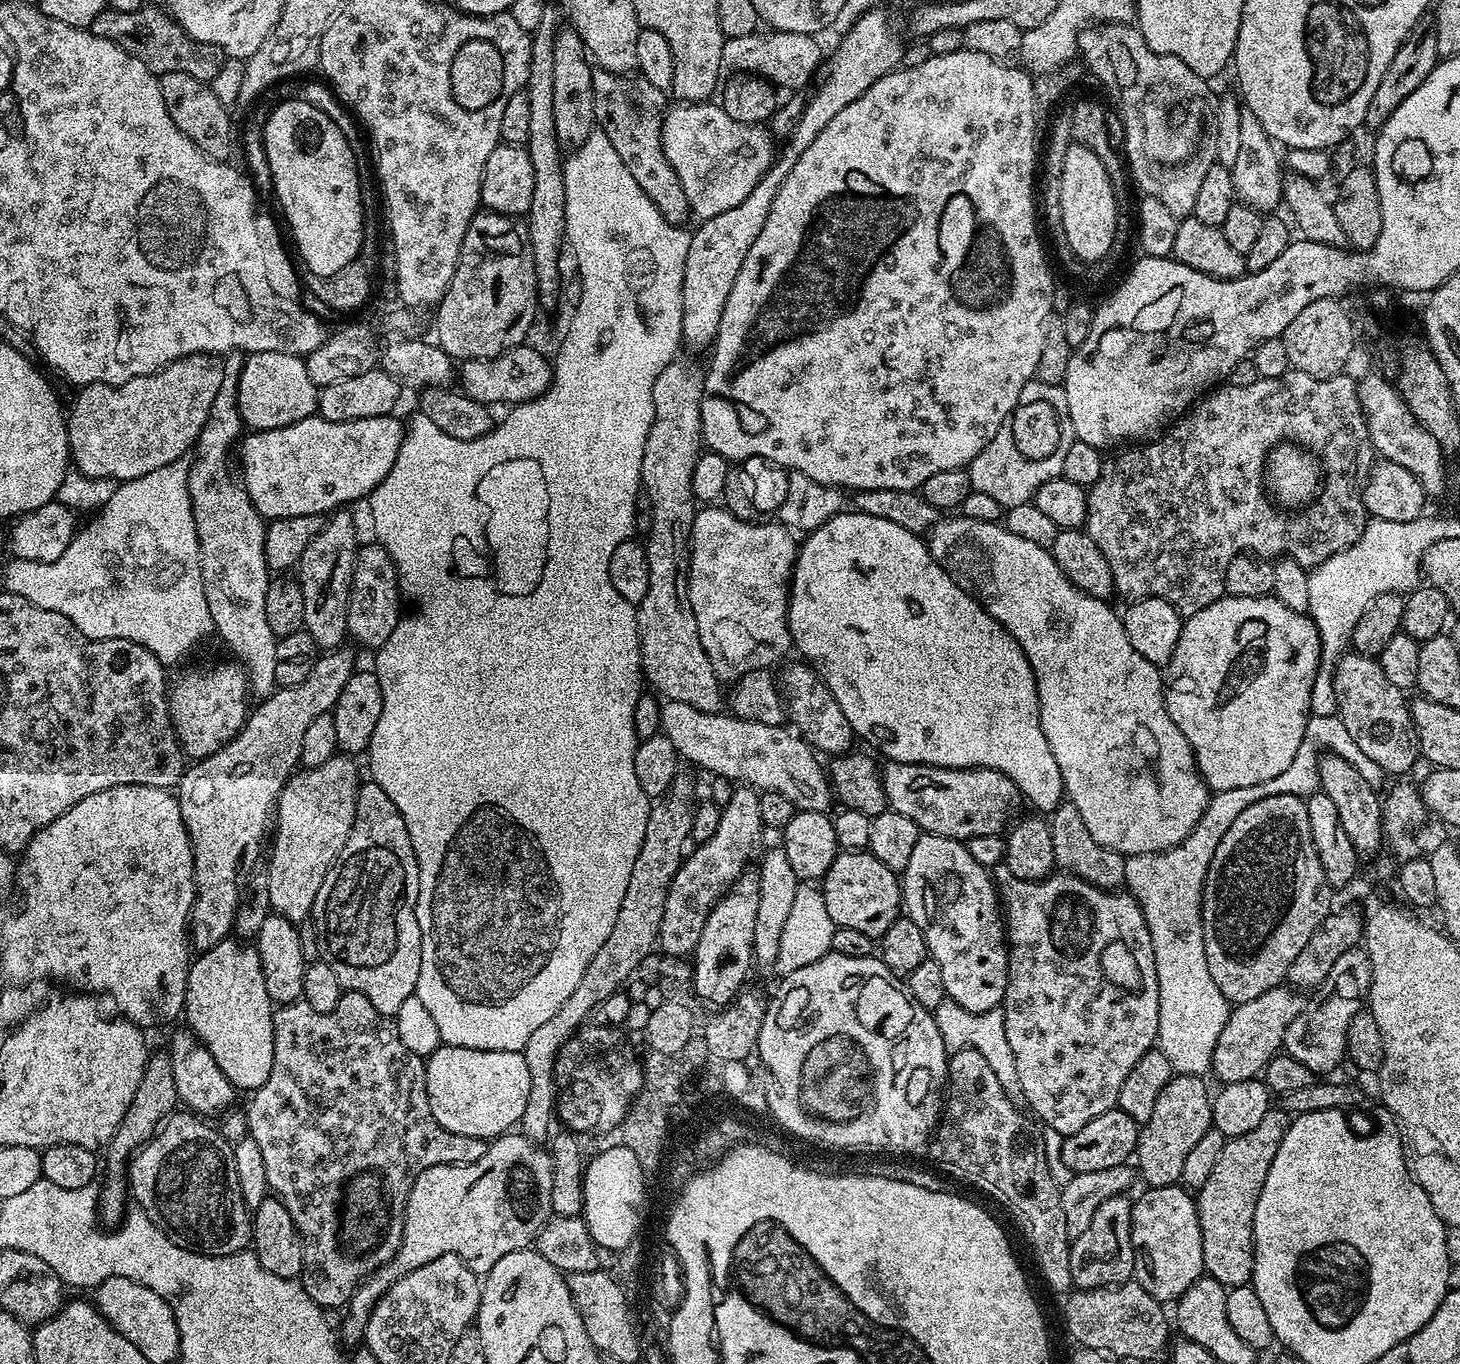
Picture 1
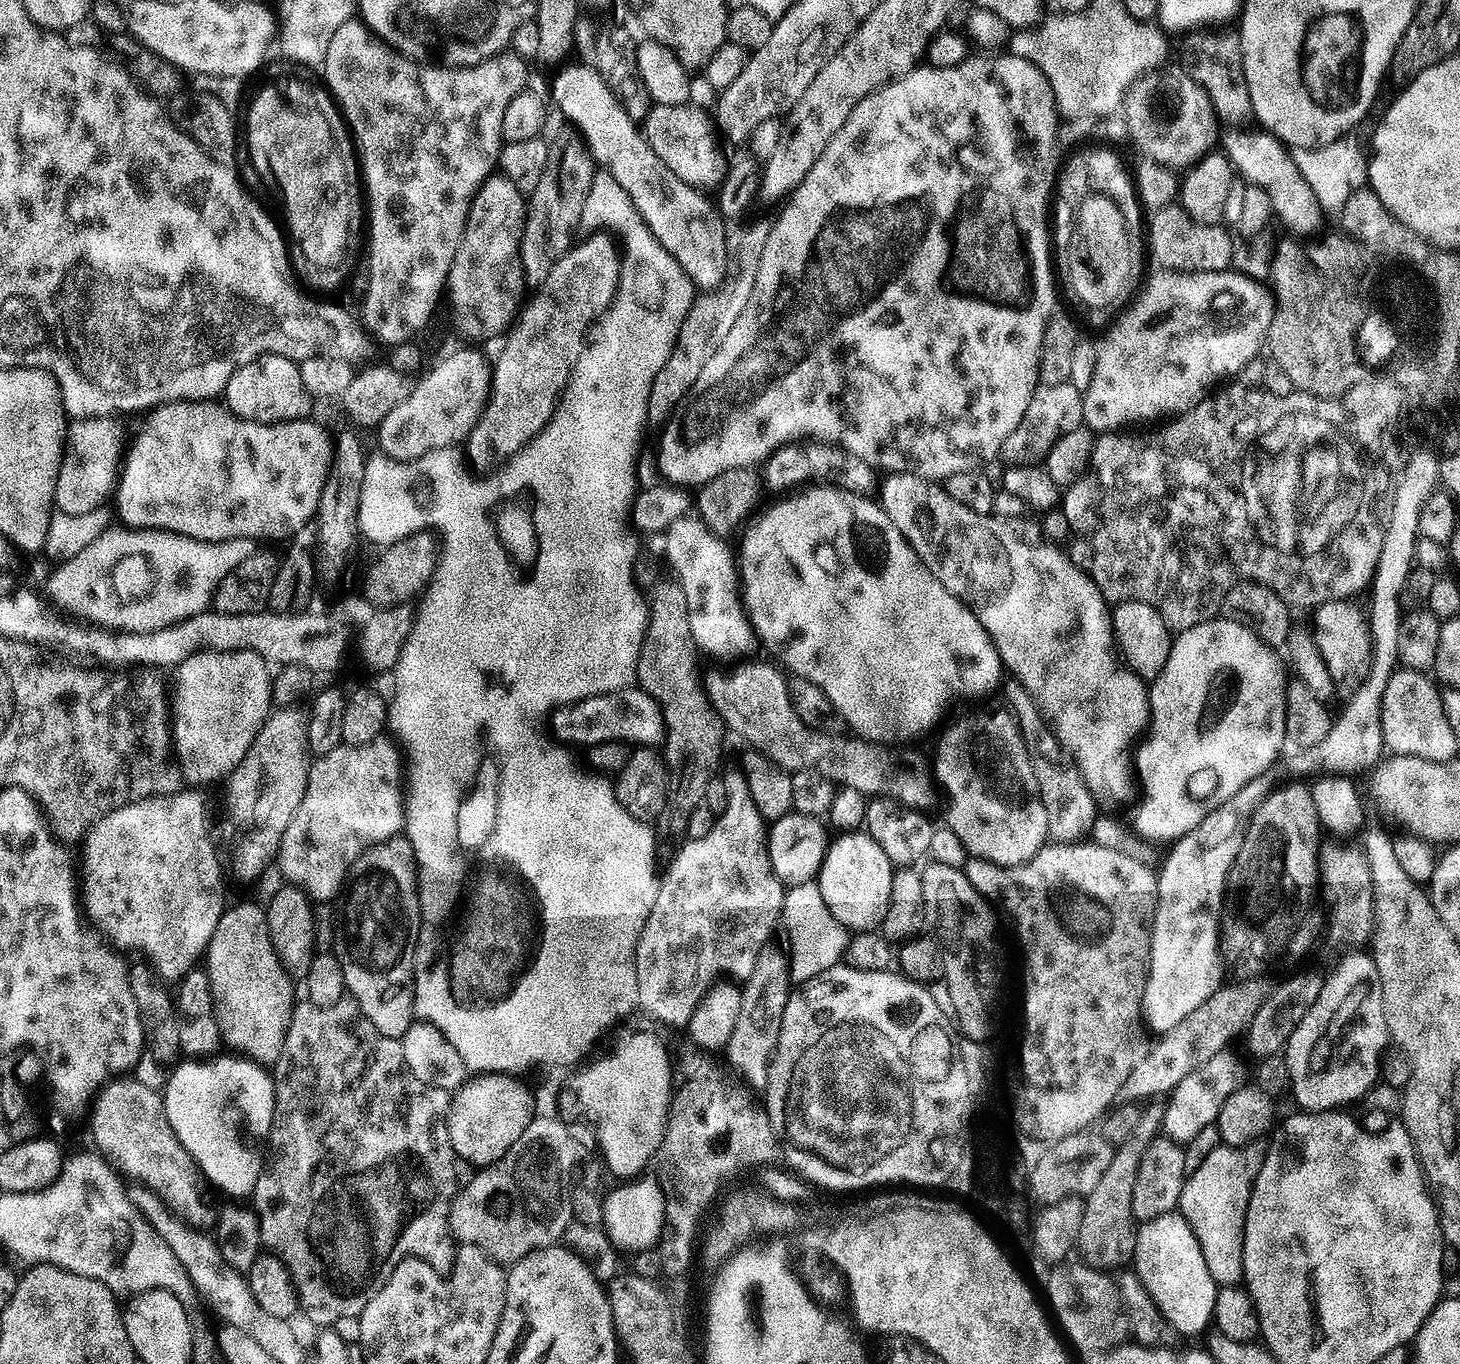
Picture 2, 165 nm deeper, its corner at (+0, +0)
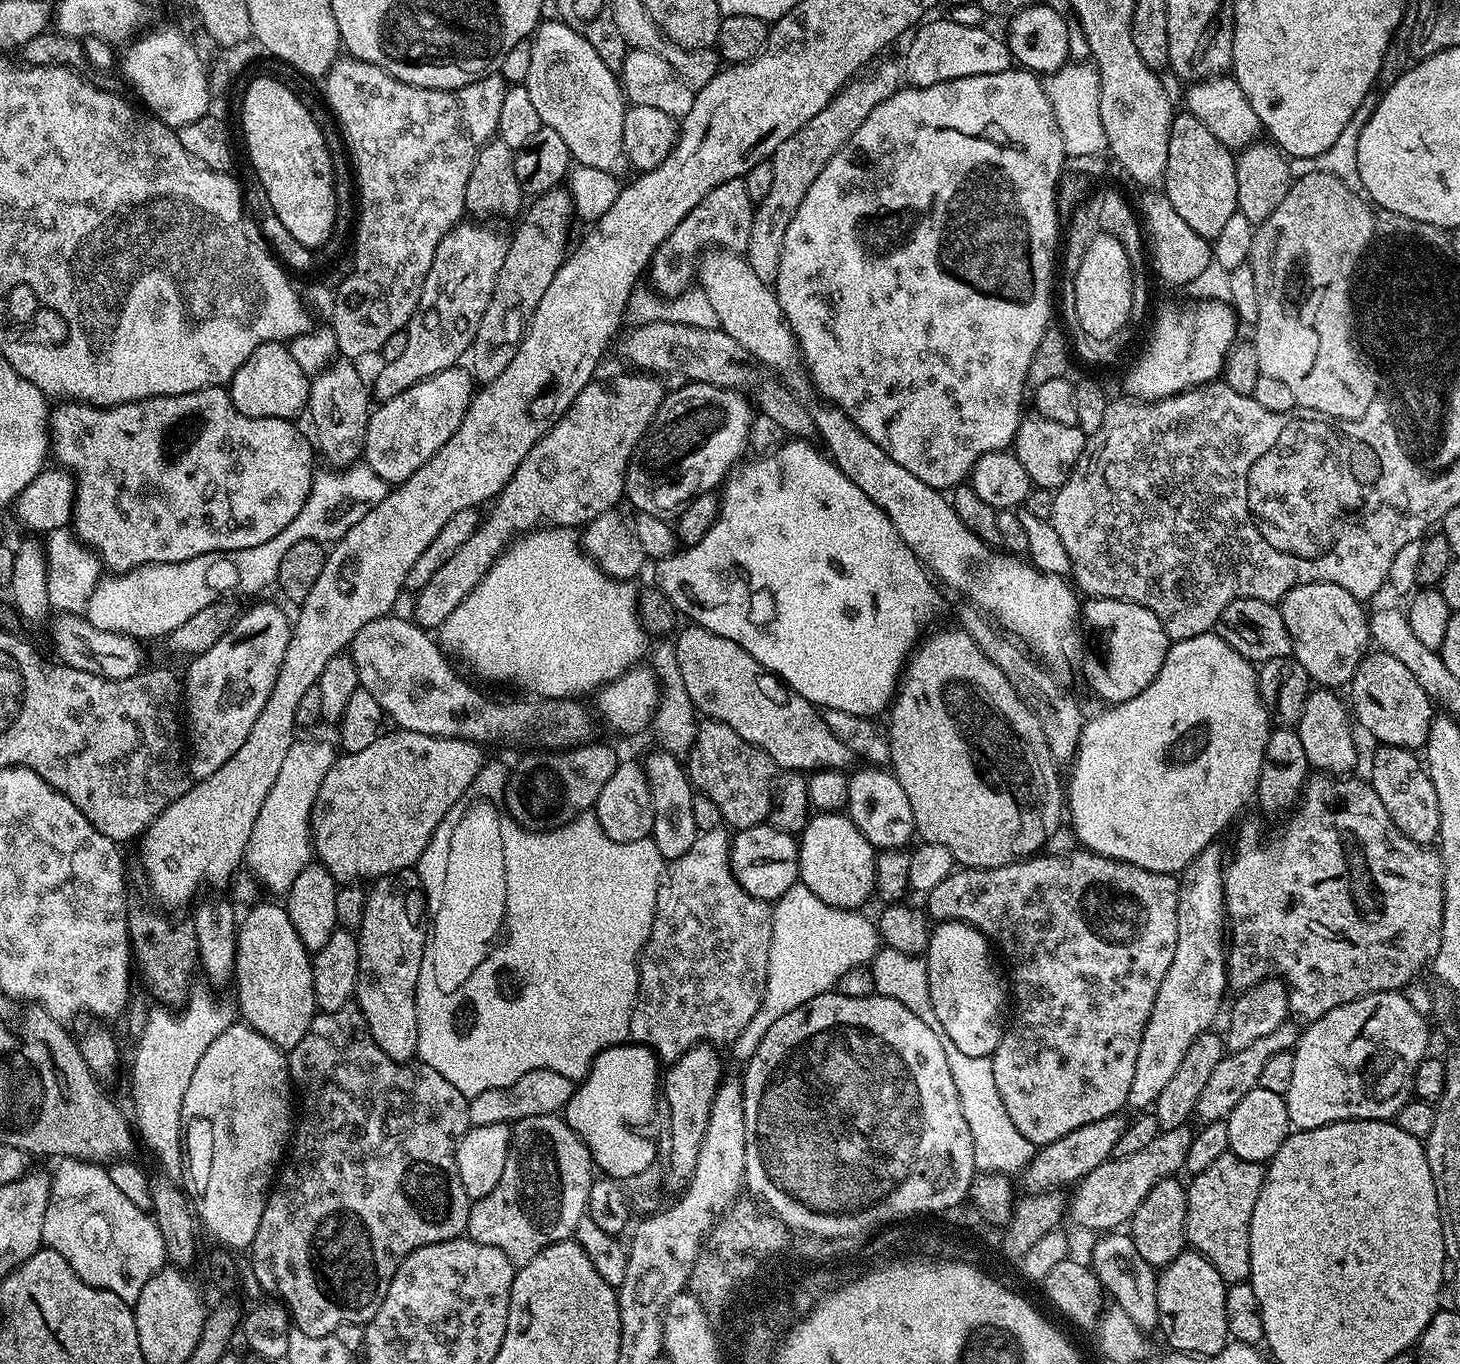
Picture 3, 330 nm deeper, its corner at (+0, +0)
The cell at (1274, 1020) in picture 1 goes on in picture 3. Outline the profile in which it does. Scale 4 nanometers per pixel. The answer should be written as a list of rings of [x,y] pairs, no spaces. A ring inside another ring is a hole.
[[[1183,1126],[1181,1128],[1161,1131],[1159,1136],[1154,1138],[1154,1142],[1146,1145],[1146,1150],[1137,1150],[1135,1154],[1126,1154],[1126,1158],[1108,1159],[1097,1169],[1090,1170],[1082,1180],[1075,1185],[1076,1193],[1070,1196],[1066,1204],[1066,1212],[1072,1220],[1080,1228],[1089,1228],[1095,1234],[1107,1234],[1113,1230],[1120,1230],[1131,1221],[1134,1210],[1138,1210],[1138,1206],[1142,1206],[1142,1198],[1146,1198],[1146,1194],[1159,1182],[1177,1175],[1176,1171],[1181,1171],[1186,1162],[1186,1154],[1190,1150],[1190,1142],[1192,1141],[1194,1132],[1190,1127]]]

